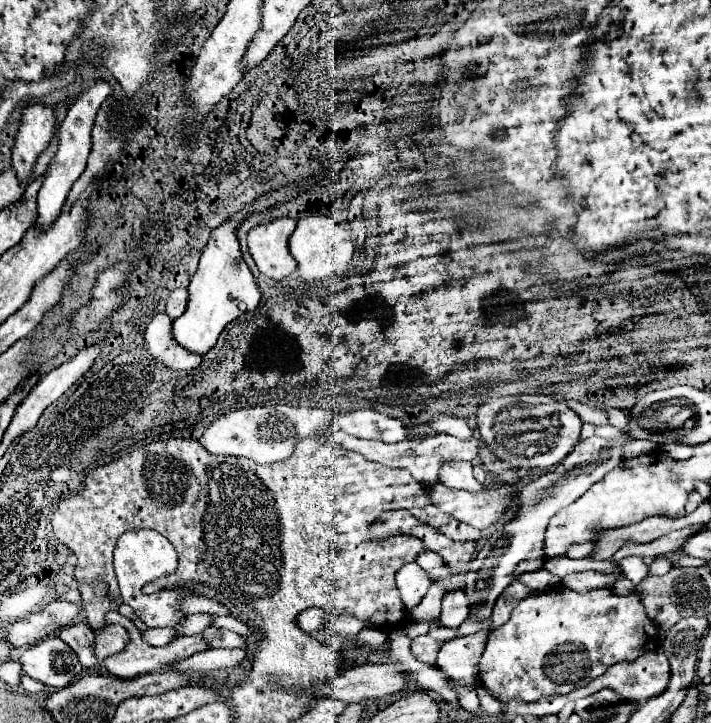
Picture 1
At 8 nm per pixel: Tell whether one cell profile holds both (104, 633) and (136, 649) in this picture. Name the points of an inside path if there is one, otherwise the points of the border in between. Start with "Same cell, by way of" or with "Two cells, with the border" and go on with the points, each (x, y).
Two cells, with the border (99, 660), (104, 660), (105, 658), (114, 656), (115, 654), (122, 652), (127, 647), (127, 644), (129, 644), (130, 642), (130, 632), (127, 628)

